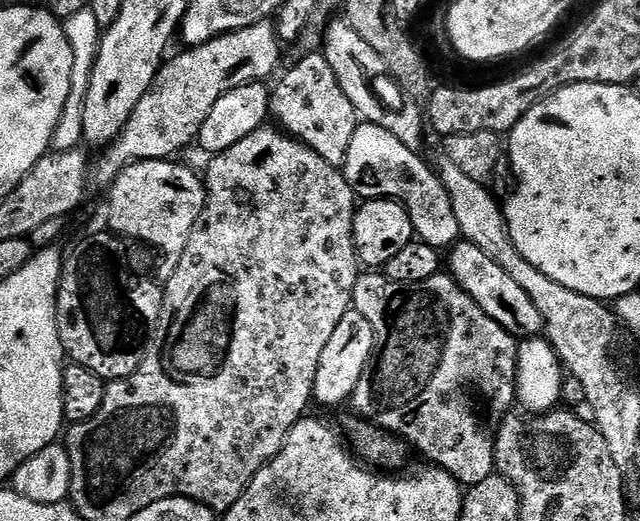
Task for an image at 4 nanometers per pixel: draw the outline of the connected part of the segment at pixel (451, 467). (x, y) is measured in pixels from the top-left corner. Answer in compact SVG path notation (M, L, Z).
M364 273L360 280L354 285L352 294L352 307L358 313L362 313L373 330L373 351L372 359L368 362L368 367L362 373L358 385L354 389L350 400L350 407L353 407L355 414L369 422L375 423L378 427L400 436L407 441L413 448L416 447L425 455L429 464L440 467L443 471L449 471L457 481L465 488L478 485L478 481L486 481L496 471L496 444L490 431L480 424L480 419L476 416L476 411L472 408L472 391L477 391L480 395L509 395L515 396L516 393L516 358L518 357L517 336L510 334L505 327L498 325L494 317L490 317L471 297L456 284L451 274L441 273L430 277L430 281L422 281L418 285L403 287L394 281L390 281L382 273Z

